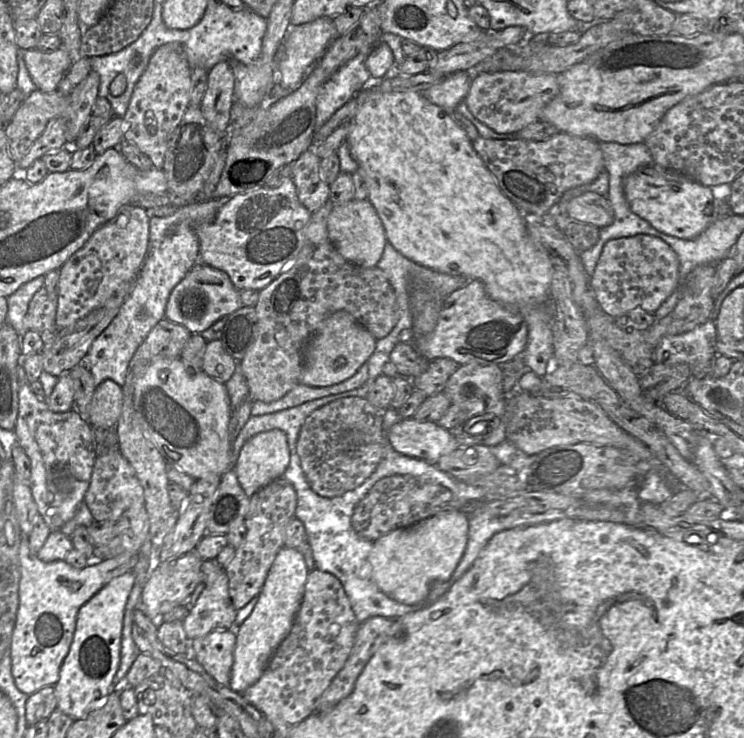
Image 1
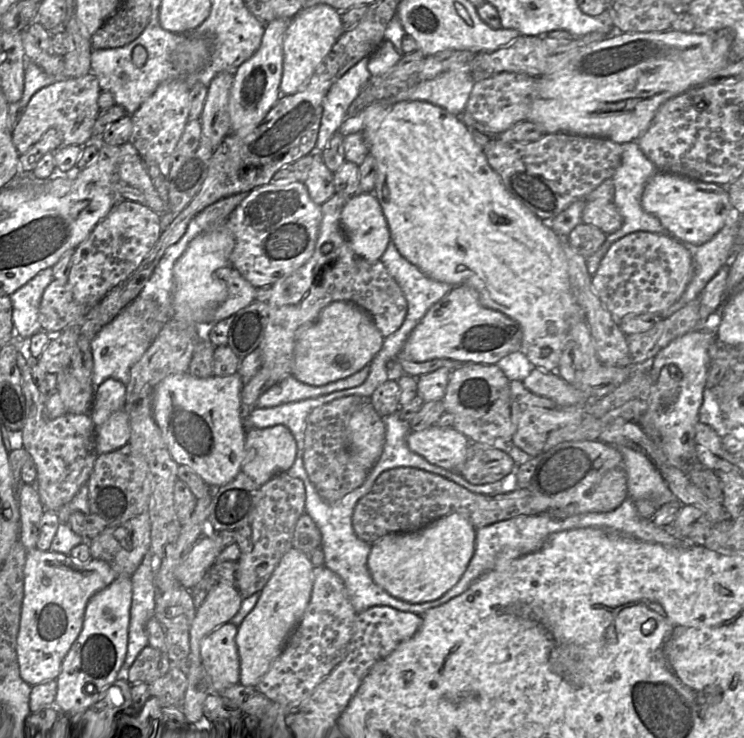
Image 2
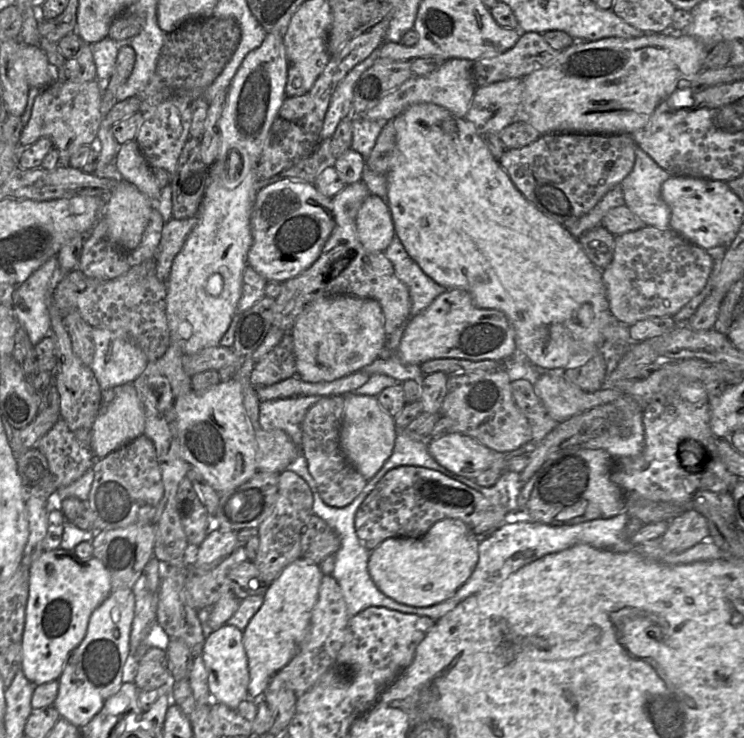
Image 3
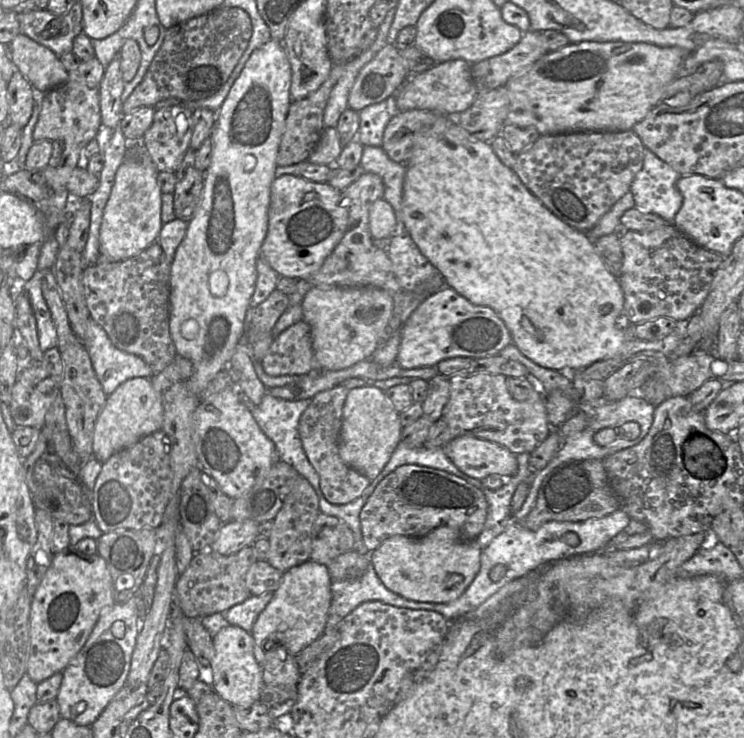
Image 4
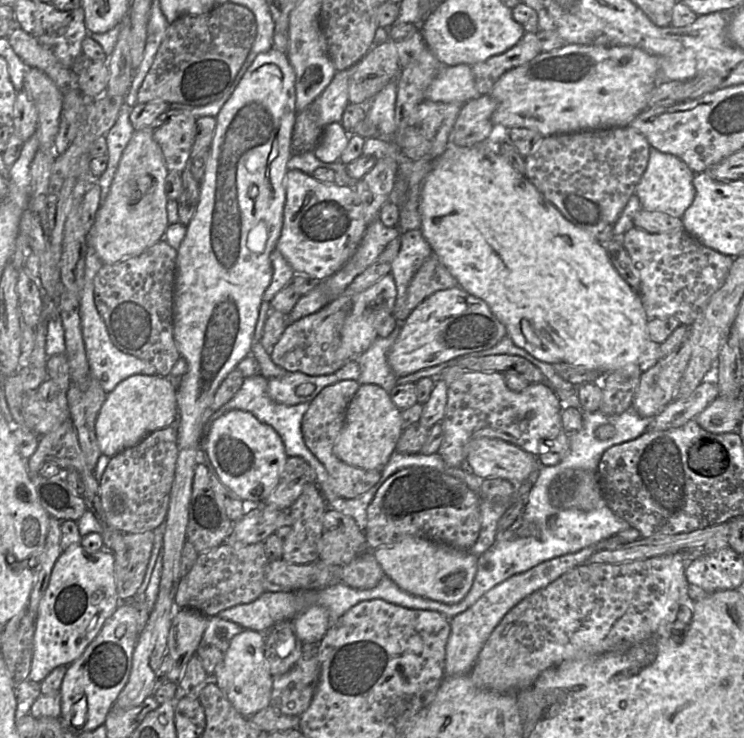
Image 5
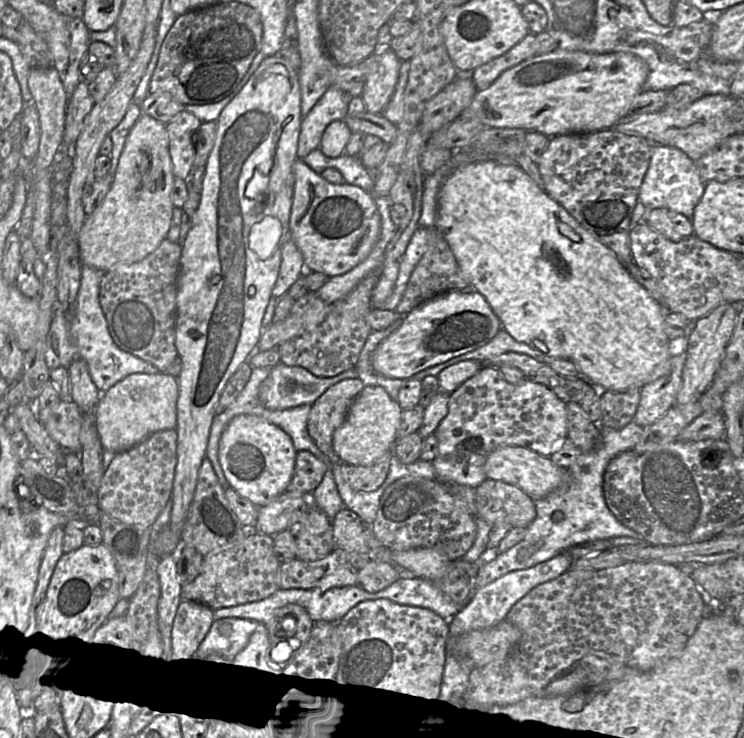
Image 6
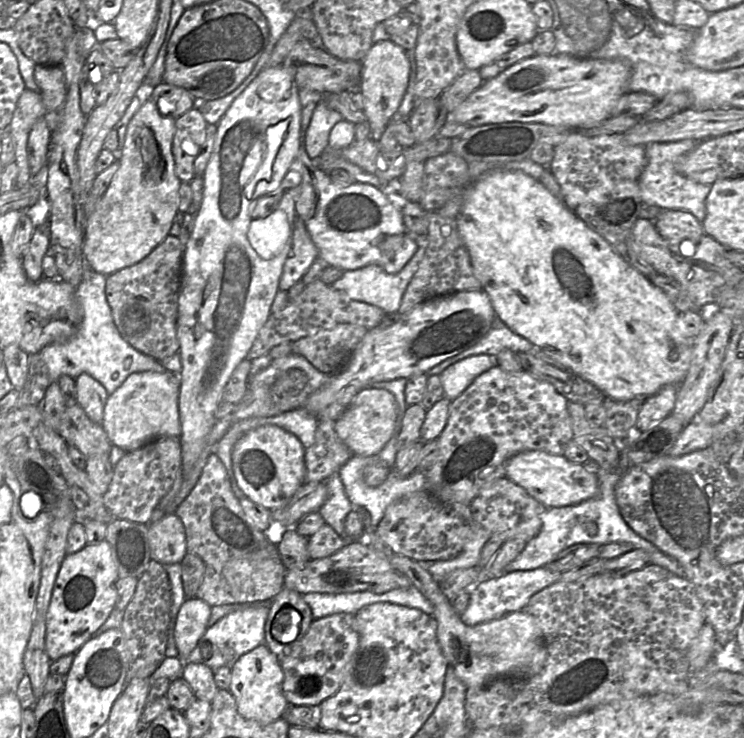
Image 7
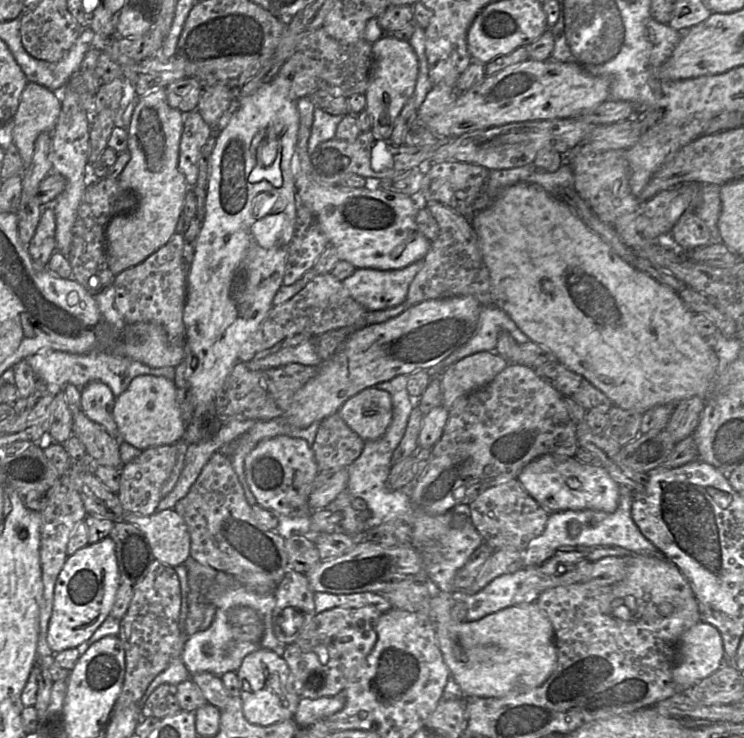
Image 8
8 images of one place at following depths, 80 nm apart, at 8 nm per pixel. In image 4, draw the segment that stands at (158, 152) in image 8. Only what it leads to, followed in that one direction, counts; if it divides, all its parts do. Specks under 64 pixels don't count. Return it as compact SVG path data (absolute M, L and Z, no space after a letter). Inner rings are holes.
M140 142L132 145L120 164L112 191L103 210L99 234L99 251L104 260L120 262L141 253L157 242L161 228L162 191L157 181L158 170L147 149Z

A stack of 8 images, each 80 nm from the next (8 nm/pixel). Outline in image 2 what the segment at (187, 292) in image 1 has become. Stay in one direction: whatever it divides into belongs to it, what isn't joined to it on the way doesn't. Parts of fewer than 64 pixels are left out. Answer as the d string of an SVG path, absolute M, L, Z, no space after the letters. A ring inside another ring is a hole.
M233 267L218 271L228 287L228 296L211 314L211 324L234 315L255 300L256 288Z

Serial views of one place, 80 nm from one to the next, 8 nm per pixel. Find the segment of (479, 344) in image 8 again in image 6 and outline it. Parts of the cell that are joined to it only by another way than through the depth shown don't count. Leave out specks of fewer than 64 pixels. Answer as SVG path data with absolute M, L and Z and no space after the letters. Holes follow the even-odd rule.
M500 329L494 338L486 345L460 356L450 359L450 366L461 361L478 360L482 363L488 362L494 356L515 352L528 355L538 362L547 363L545 354L529 345L516 341L505 329Z

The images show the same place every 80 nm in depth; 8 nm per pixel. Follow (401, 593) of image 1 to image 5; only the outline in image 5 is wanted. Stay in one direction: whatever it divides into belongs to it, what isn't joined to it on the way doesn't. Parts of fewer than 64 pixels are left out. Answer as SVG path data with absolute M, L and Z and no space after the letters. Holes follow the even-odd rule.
M404 538L373 551L385 576L402 590L423 598L456 604L469 593L477 573L479 557L426 538Z

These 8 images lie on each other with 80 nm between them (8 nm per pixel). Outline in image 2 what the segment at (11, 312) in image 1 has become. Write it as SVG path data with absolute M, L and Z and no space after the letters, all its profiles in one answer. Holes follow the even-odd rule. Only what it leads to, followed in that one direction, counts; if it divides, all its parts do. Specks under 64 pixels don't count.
M46 268L11 294L12 322L15 336L28 340L41 331L39 306L45 288L53 281L52 268Z

